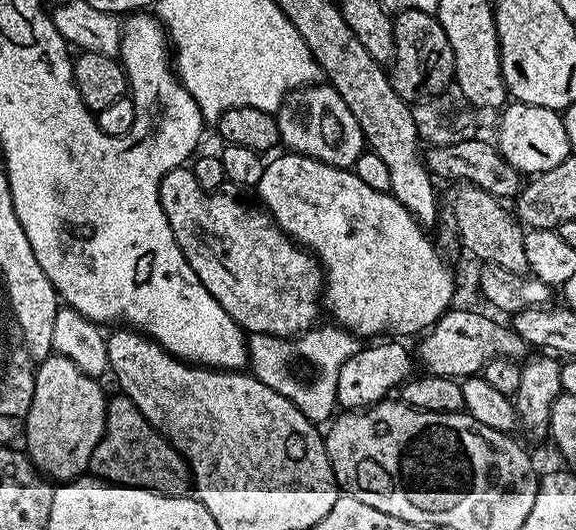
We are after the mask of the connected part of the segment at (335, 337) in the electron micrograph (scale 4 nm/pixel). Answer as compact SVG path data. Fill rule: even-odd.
M338 325L330 326L324 331L304 331L302 335L292 339L281 335L251 335L245 343L249 359L251 355L250 374L269 385L269 389L284 395L308 421L316 425L326 424L336 414L339 370L343 368L345 361L349 361L349 357L361 350L360 340L350 331ZM299 355L319 370L319 376L312 383L302 383L297 376L291 375L291 363L297 362Z

